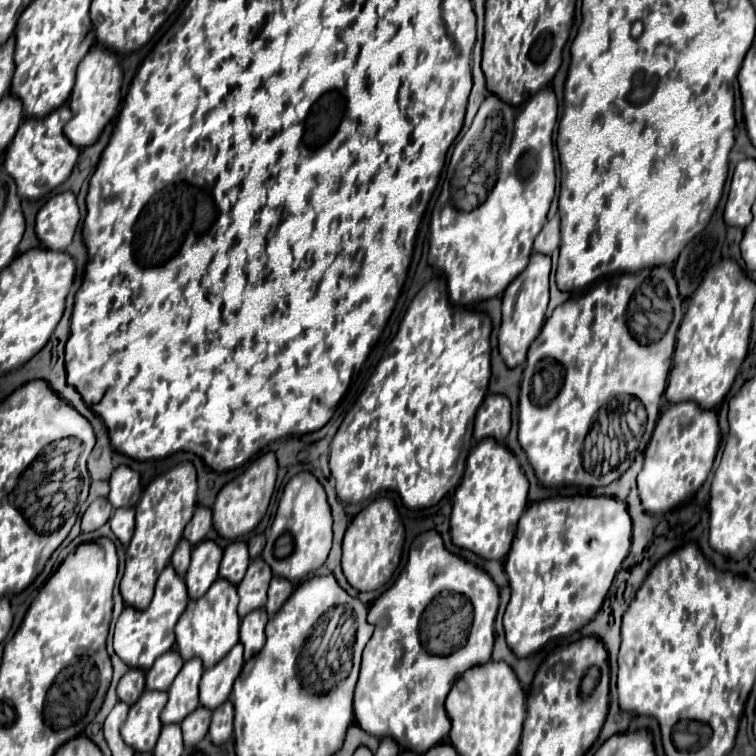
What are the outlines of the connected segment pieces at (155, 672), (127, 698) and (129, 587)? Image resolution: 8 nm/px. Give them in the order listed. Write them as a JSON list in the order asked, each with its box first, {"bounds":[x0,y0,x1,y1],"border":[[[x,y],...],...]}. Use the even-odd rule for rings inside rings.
[{"bounds":[146,650,184,690],"border":[[[168,650],[166,654],[162,654],[146,672],[146,690],[168,690],[182,664],[184,660],[176,650]]]},{"bounds":[118,668,144,706],"border":[[[130,668],[118,682],[118,698],[132,706],[142,692],[144,692],[144,672],[138,668]]]},{"bounds":[120,462,196,610],"border":[[[182,462],[148,484],[136,506],[136,532],[126,550],[124,576],[120,582],[120,592],[128,606],[136,610],[148,608],[154,594],[156,578],[170,562],[170,556],[178,540],[182,538],[186,524],[192,518],[194,508],[196,508],[196,468],[192,466],[192,462]]]}]

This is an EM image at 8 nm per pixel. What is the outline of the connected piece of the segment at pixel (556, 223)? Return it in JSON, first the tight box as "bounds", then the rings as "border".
{"bounds":[534,216,560,254],"border":[[[554,216],[544,224],[540,234],[534,240],[534,250],[542,254],[552,254],[560,246],[560,218]]]}

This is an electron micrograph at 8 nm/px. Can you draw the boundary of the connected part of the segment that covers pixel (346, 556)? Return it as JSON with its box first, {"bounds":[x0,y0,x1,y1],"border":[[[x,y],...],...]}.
{"bounds":[342,496,402,592],"border":[[[384,496],[372,500],[372,504],[368,504],[354,516],[342,540],[342,570],[352,588],[356,588],[358,592],[378,590],[392,578],[398,566],[398,552],[402,546],[402,536],[394,538],[398,528],[400,518],[394,502]]]}

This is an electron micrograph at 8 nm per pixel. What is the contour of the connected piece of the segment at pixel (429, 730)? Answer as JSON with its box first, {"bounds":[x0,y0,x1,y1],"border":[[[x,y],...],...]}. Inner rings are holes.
{"bounds":[354,530,498,754],"border":[[[436,530],[416,536],[410,546],[406,568],[400,572],[394,586],[382,592],[368,610],[368,624],[374,626],[374,634],[364,648],[360,678],[354,690],[356,724],[372,736],[390,736],[404,750],[416,754],[424,754],[436,746],[436,742],[446,740],[450,718],[444,710],[444,700],[464,670],[490,660],[498,604],[498,586],[488,572],[450,554]],[[442,593],[458,593],[469,599],[472,606],[476,606],[476,622],[472,622],[472,634],[468,634],[468,646],[464,646],[464,650],[456,650],[456,654],[448,656],[434,656],[424,650],[418,638],[418,624],[428,604]]]}

